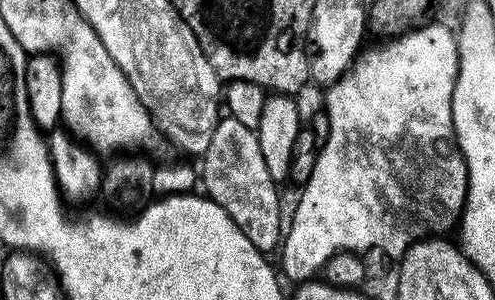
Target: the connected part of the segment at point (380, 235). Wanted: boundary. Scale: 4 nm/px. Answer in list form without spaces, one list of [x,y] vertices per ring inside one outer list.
[[[435,20],[429,21],[418,30],[410,30],[406,34],[397,34],[394,38],[381,41],[381,46],[373,50],[365,49],[352,63],[348,73],[342,75],[336,82],[327,87],[328,95],[324,98],[324,106],[328,109],[328,135],[323,135],[314,164],[314,172],[310,180],[299,191],[300,203],[292,214],[292,227],[287,227],[282,238],[279,269],[284,269],[285,279],[293,278],[293,283],[299,284],[317,277],[318,271],[331,263],[339,250],[385,250],[388,254],[399,256],[421,238],[444,236],[457,229],[460,217],[464,215],[464,205],[468,195],[468,169],[462,156],[460,146],[456,142],[454,120],[452,119],[452,97],[454,84],[460,67],[460,53],[456,47],[457,35],[452,34],[444,26],[439,26]]]

